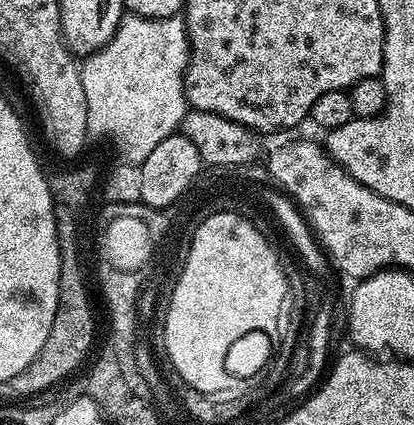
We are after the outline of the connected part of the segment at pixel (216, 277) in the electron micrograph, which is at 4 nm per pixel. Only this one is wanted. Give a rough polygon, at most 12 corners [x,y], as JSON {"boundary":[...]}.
{"boundary":[[238,216],[188,248],[161,335],[193,387],[275,329],[284,289]]}

